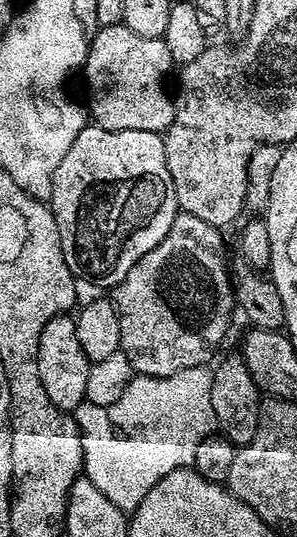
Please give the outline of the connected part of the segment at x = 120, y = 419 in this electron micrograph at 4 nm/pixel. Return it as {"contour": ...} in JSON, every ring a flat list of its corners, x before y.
{"contour":[[209,367,183,368,171,376,135,375,130,385,120,394,112,406,101,408,85,402,74,409,72,415,78,429,82,431,82,449,84,450,84,476,108,498,120,511,133,513,140,502,172,470,189,468,196,458,196,446,206,436,215,431,216,425,212,410,212,372]]}

